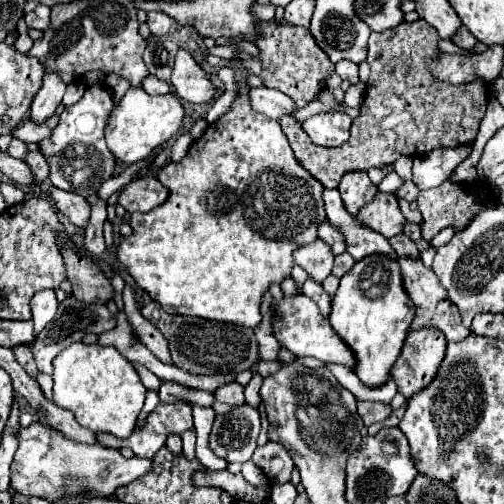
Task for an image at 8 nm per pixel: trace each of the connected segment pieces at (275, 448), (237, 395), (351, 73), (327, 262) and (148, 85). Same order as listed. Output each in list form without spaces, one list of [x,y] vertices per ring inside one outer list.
[[[267,442],[265,446],[255,450],[255,456],[251,460],[261,468],[271,484],[289,482],[293,472],[293,460],[281,444]]]
[[[231,382],[231,384],[225,384],[221,386],[217,392],[215,392],[215,398],[219,402],[225,402],[229,406],[241,406],[245,402],[245,396],[243,396],[243,386]]]
[[[347,60],[337,62],[337,64],[335,64],[335,72],[337,72],[343,80],[349,80],[351,84],[353,84],[355,80],[359,80],[359,76],[357,76],[357,64],[353,64],[353,62],[347,62]]]
[[[321,238],[311,244],[299,246],[293,252],[293,260],[317,282],[323,282],[333,268],[333,252]]]
[[[149,74],[143,80],[143,90],[147,90],[149,94],[169,94],[171,86],[167,82],[163,82],[163,80],[159,80],[159,78],[155,78],[155,76]]]

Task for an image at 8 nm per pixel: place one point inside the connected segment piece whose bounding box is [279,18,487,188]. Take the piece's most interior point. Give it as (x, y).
(404, 113)

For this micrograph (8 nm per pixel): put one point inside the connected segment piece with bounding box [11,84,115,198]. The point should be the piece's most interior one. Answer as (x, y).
(79, 161)

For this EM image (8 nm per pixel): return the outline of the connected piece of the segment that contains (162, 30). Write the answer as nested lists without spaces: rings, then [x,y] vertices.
[[[149,12],[147,14],[147,26],[153,36],[165,36],[169,32],[171,24],[173,24],[173,20],[163,12]]]

